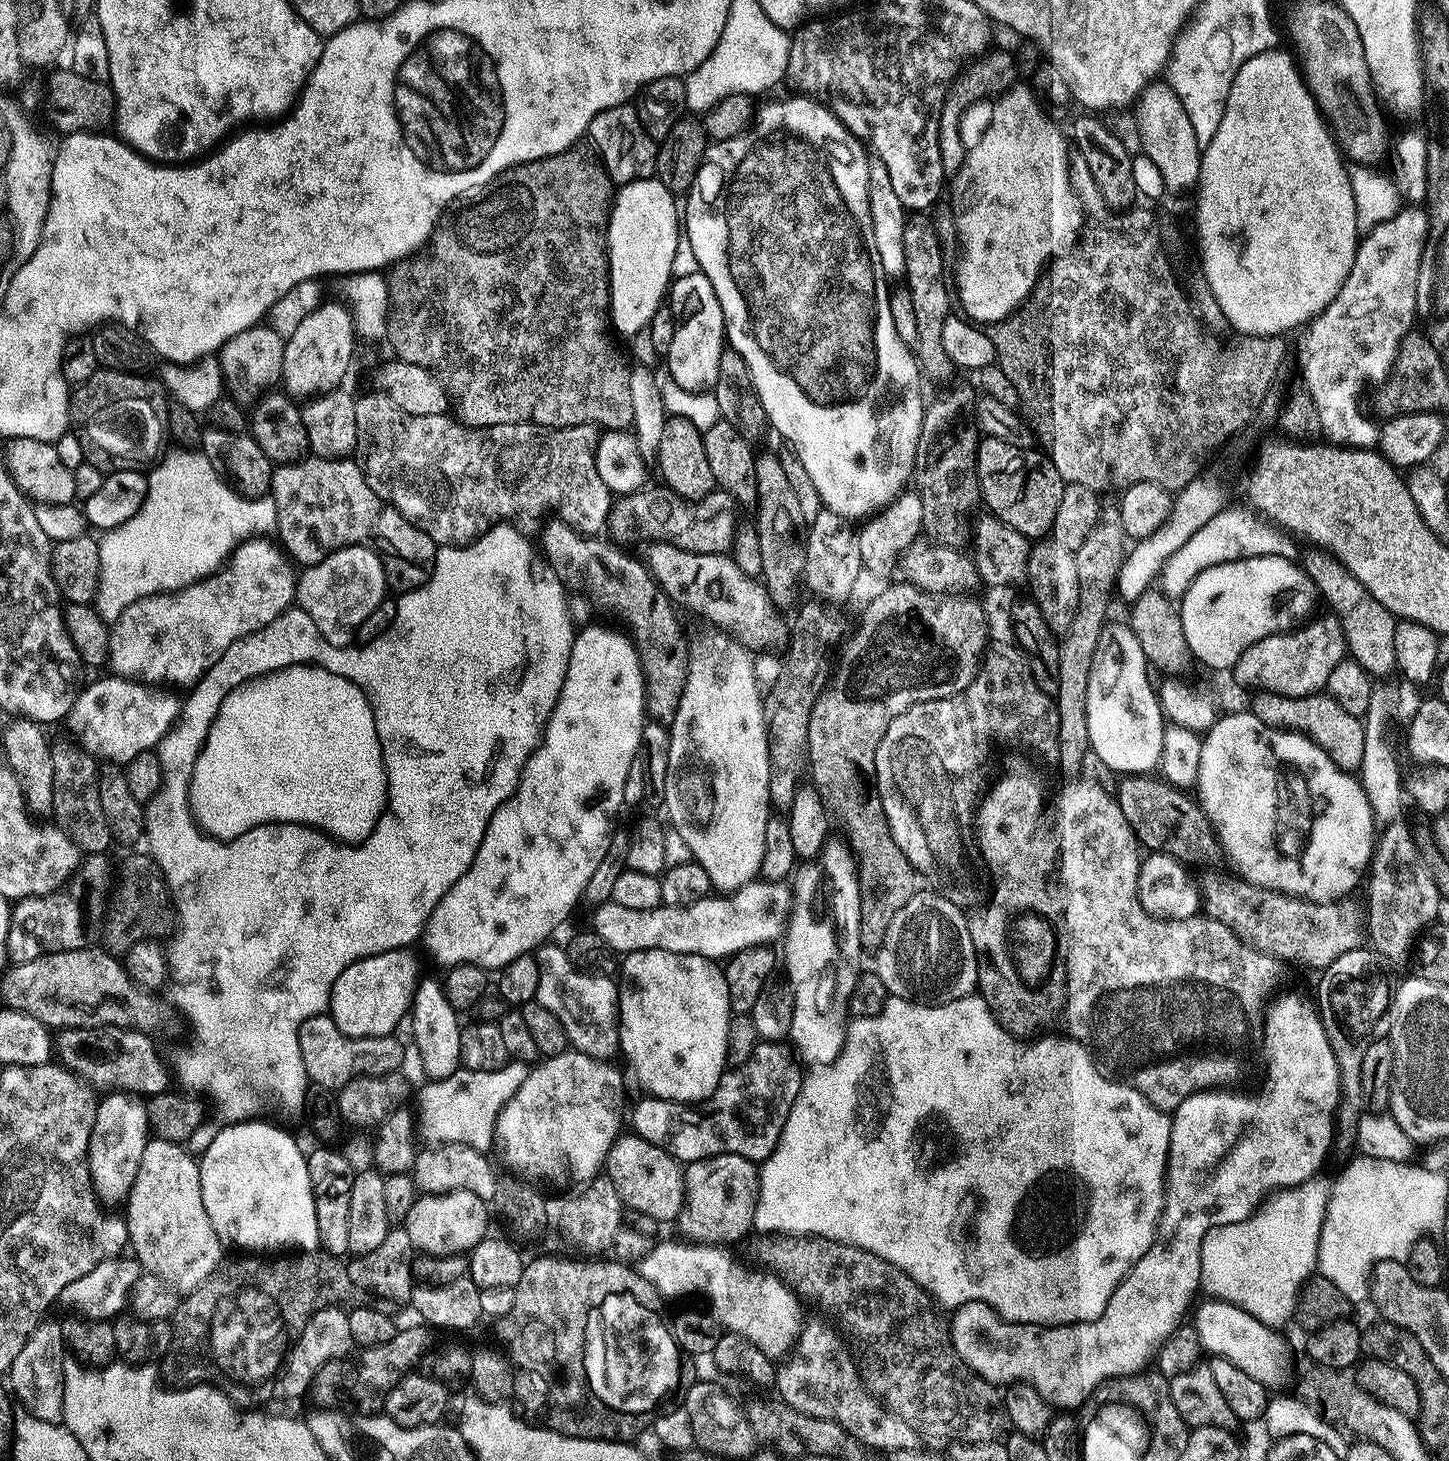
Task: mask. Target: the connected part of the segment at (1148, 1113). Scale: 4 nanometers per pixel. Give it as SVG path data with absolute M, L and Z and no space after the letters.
M973 994L973 995L970 995L970 996L963 996L963 997L962 997L962 998L958 998L958 999L957 999L957 1000L951 1000L951 1001L950 1001L950 1002L948 1002L948 1003L947 1003L947 1004L945 1004L945 1005L944 1005L944 1004L922 1004L922 1003L919 1003L919 1002L917 1002L917 1001L915 1001L915 1000L903 1000L903 999L902 999L902 998L898 998L898 997L897 997L897 996L892 996L892 997L891 997L891 998L889 998L889 1000L888 1000L888 1001L887 1001L887 1002L886 1002L886 1006L885 1006L885 1007L884 1007L884 1012L883 1012L883 1013L882 1013L882 1014L878 1014L878 1015L877 1015L877 1016L875 1016L875 1017L874 1017L874 1018L856 1018L856 1019L853 1019L853 1020L852 1020L852 1021L851 1021L851 1023L849 1023L849 1026L848 1026L848 1034L847 1034L847 1036L846 1036L846 1038L845 1038L845 1044L844 1044L844 1046L843 1046L843 1047L842 1047L842 1049L841 1049L841 1052L840 1052L840 1053L839 1053L839 1054L838 1054L838 1056L837 1056L837 1058L836 1058L836 1060L835 1060L835 1061L833 1061L833 1063L832 1063L832 1064L829 1064L829 1065L827 1065L827 1066L826 1066L826 1067L821 1067L821 1068L820 1068L820 1069L819 1069L819 1070L818 1070L818 1071L817 1071L817 1072L816 1072L816 1075L814 1075L814 1076L812 1076L812 1077L810 1077L810 1078L809 1078L809 1080L808 1080L808 1077L807 1077L807 1079L805 1079L805 1080L804 1080L804 1081L803 1081L803 1083L801 1083L801 1086L800 1086L800 1097L799 1097L799 1098L798 1098L798 1099L796 1099L796 1101L795 1101L795 1102L794 1102L794 1106L793 1106L793 1107L792 1107L792 1109L791 1109L791 1110L790 1110L790 1114L789 1114L789 1115L788 1115L788 1117L787 1117L787 1118L786 1118L786 1126L782 1126L782 1134L781 1134L781 1135L780 1135L780 1137L779 1137L779 1138L778 1138L778 1142L777 1142L777 1143L776 1143L776 1145L775 1145L775 1146L774 1146L774 1150L773 1150L773 1151L772 1151L772 1152L771 1152L771 1153L770 1153L770 1155L768 1155L768 1158L767 1158L767 1160L765 1160L765 1161L763 1161L763 1163L761 1163L761 1164L760 1164L760 1165L759 1165L759 1168L758 1168L758 1171L759 1171L759 1173L760 1173L760 1197L759 1197L759 1198L758 1198L758 1202L757 1202L757 1203L756 1203L756 1209L755 1209L755 1210L754 1210L754 1222L753 1222L753 1223L752 1223L752 1226L753 1226L753 1229L755 1229L755 1231L756 1231L756 1232L757 1232L757 1233L758 1233L758 1232L759 1232L759 1231L760 1231L760 1232L768 1232L768 1233L764 1233L764 1234L795 1234L795 1235L798 1235L798 1236L806 1236L806 1237L809 1237L809 1238L819 1238L819 1239L821 1239L821 1240L837 1240L837 1241L838 1241L838 1242L839 1242L839 1244L849 1244L849 1245L850 1245L850 1246L854 1246L854 1247L855 1247L855 1248L861 1248L861 1249L862 1249L862 1250L866 1250L866 1251L867 1251L867 1252L869 1252L869 1253L870 1253L870 1254L878 1254L878 1258L882 1258L882 1259L883 1259L883 1260L885 1260L885 1261L886 1261L886 1262L890 1262L890 1263L891 1263L891 1264L893 1264L893 1265L894 1265L894 1266L898 1266L898 1270L902 1270L902 1271L903 1271L903 1272L905 1272L905 1273L906 1273L906 1274L907 1274L907 1276L909 1276L909 1277L910 1277L910 1278L914 1278L914 1282L918 1282L918 1286L922 1286L922 1287L923 1287L923 1288L924 1288L924 1291L925 1291L925 1292L927 1292L927 1293L928 1293L928 1295L929 1295L929 1296L931 1296L931 1297L932 1297L932 1299L933 1299L933 1300L935 1300L935 1301L936 1301L936 1303L937 1303L937 1305L940 1305L940 1306L943 1306L943 1307L944 1307L944 1308L945 1308L945 1309L947 1309L947 1308L946 1308L946 1307L948 1307L948 1310L955 1310L955 1309L958 1309L958 1308L961 1308L961 1307L962 1307L962 1305L963 1305L963 1304L964 1304L964 1303L965 1303L965 1302L966 1302L966 1301L968 1301L968 1300L981 1300L981 1302L982 1302L982 1303L984 1303L984 1304L988 1304L988 1305L990 1305L990 1306L991 1306L991 1307L992 1307L992 1308L995 1308L995 1310L996 1310L996 1313L998 1313L998 1314L999 1314L999 1315L1000 1315L1000 1316L1002 1316L1002 1317L1004 1317L1004 1319L1005 1319L1005 1320L1013 1320L1013 1321L1014 1321L1014 1323L1016 1323L1016 1324L1043 1324L1043 1325L1045 1325L1045 1326L1055 1326L1055 1325L1057 1325L1057 1324L1081 1324L1081 1323L1082 1323L1082 1322L1090 1322L1090 1321L1091 1321L1091 1320L1096 1320L1096 1319L1097 1319L1097 1318L1099 1318L1099 1317L1100 1317L1100 1315L1101 1315L1101 1314L1102 1314L1102 1310L1106 1310L1106 1302L1110 1302L1110 1294L1114 1294L1114 1290L1115 1290L1115 1289L1116 1289L1116 1287L1117 1287L1117 1286L1118 1286L1118 1282L1122 1282L1122 1278L1123 1278L1123 1277L1124 1277L1124 1276L1125 1276L1125 1275L1126 1275L1126 1274L1127 1274L1127 1272L1129 1272L1129 1271L1130 1271L1130 1270L1131 1270L1131 1269L1132 1269L1132 1267L1134 1267L1134 1266L1135 1266L1135 1265L1136 1265L1136 1263L1137 1263L1137 1262L1138 1262L1138 1258L1142 1258L1142 1254L1146 1254L1146 1250L1150 1250L1150 1246L1151 1246L1151 1245L1152 1245L1152 1241L1153 1241L1153 1240L1155 1240L1155 1239L1156 1239L1156 1223L1157 1223L1157 1222L1158 1222L1158 1221L1159 1221L1159 1220L1160 1220L1160 1215L1162 1215L1162 1214L1163 1214L1163 1213L1164 1213L1164 1198L1165 1198L1165 1195L1166 1195L1166 1177L1167 1177L1167 1174L1168 1174L1168 1151L1169 1151L1169 1150L1170 1150L1170 1134L1171 1134L1171 1133L1172 1133L1172 1116L1171 1116L1171 1115L1169 1115L1169 1113L1166 1113L1166 1112L1163 1112L1163 1110L1162 1110L1162 1109L1160 1109L1160 1108L1155 1108L1155 1106L1153 1106L1153 1105L1152 1105L1152 1103L1150 1103L1150 1101L1149 1101L1149 1100L1147 1100L1147 1099L1146 1099L1146 1098L1145 1098L1145 1097L1144 1097L1144 1096L1143 1096L1143 1095L1142 1095L1142 1094L1138 1094L1138 1090L1134 1090L1134 1089L1133 1089L1133 1088L1131 1088L1131 1087L1130 1087L1130 1085L1129 1085L1129 1084L1126 1084L1126 1083L1123 1083L1123 1082L1121 1082L1121 1081L1119 1081L1119 1080L1117 1080L1117 1079L1115 1079L1115 1078L1113 1078L1113 1077L1111 1077L1111 1076L1109 1076L1109 1075L1107 1075L1107 1074L1105 1074L1105 1073L1104 1073L1104 1072L1103 1072L1103 1071L1102 1071L1102 1069L1101 1069L1101 1067L1100 1067L1100 1065L1099 1065L1099 1064L1097 1064L1097 1063L1096 1063L1096 1061L1095 1061L1095 1059L1094 1059L1094 1056L1093 1056L1093 1053L1092 1053L1092 1052L1091 1052L1091 1051L1089 1051L1089 1049L1088 1049L1088 1048L1087 1048L1087 1047L1085 1047L1085 1045L1084 1045L1084 1044L1083 1044L1083 1043L1081 1043L1081 1041L1078 1041L1078 1040L1073 1040L1073 1039L1071 1039L1071 1038L1069 1038L1069 1037L1068 1037L1068 1036L1067 1036L1067 1035L1064 1035L1064 1036L1065 1036L1065 1037L1064 1037L1064 1036L1044 1036L1044 1037L1042 1037L1042 1038L1041 1038L1041 1040L1032 1040L1032 1039L1029 1039L1029 1040L1027 1040L1027 1039L1024 1039L1024 1038L1017 1038L1017 1037L1016 1037L1016 1036L1015 1036L1015 1035L1013 1035L1013 1033L1012 1033L1012 1032L1011 1032L1011 1031L1009 1031L1009 1029L1008 1029L1008 1032L1007 1032L1007 1030L1006 1030L1006 1029L1004 1029L1004 1028L1003 1028L1003 1026L1002 1026L1002 1025L1000 1025L1000 1024L999 1024L999 1022L998 1022L998 1021L996 1021L996 1016L995 1016L995 1014L994 1014L994 1013L992 1013L992 1012L991 1012L991 1010L990 1010L990 1009L988 1009L988 1004L987 1004L987 1002L986 1002L986 1001L984 1001L984 1000L983 1000L983 998L982 998L982 997L980 997L980 994Z

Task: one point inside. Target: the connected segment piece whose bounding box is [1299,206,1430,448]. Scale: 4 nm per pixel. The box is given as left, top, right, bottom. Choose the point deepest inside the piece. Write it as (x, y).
(1357, 338)

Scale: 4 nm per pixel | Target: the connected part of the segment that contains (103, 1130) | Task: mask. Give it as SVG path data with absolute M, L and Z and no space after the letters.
M119 1090L109 1091L99 1097L96 1105L96 1117L88 1143L88 1169L92 1175L92 1185L97 1197L107 1202L110 1206L116 1206L119 1202L127 1201L128 1191L134 1186L134 1178L138 1174L138 1166L142 1162L142 1150L148 1145L150 1129L148 1127L148 1110L145 1101L141 1097Z

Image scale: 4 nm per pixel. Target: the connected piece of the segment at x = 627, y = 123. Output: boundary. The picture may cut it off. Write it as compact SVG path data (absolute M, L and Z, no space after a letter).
M631 103L619 104L599 112L590 122L586 136L592 139L591 147L604 164L613 185L623 186L635 180L652 180L656 176L657 141L646 134L639 111Z

